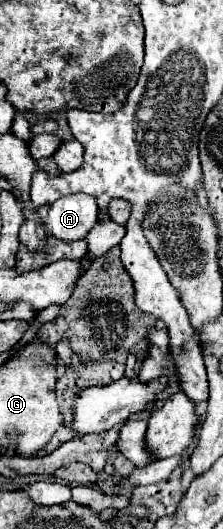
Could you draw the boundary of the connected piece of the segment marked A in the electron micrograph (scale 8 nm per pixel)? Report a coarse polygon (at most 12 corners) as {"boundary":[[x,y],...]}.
{"boundary":[[88,194],[58,198],[46,228],[62,242],[86,238],[98,220]]}

